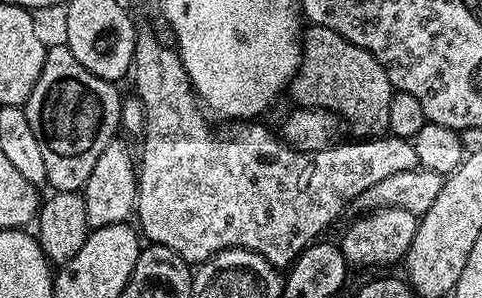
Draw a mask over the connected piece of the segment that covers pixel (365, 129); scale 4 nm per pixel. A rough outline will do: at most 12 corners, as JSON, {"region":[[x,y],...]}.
{"region":[[331,28],[303,34],[294,103],[354,135],[387,123],[395,92],[369,50]]}

